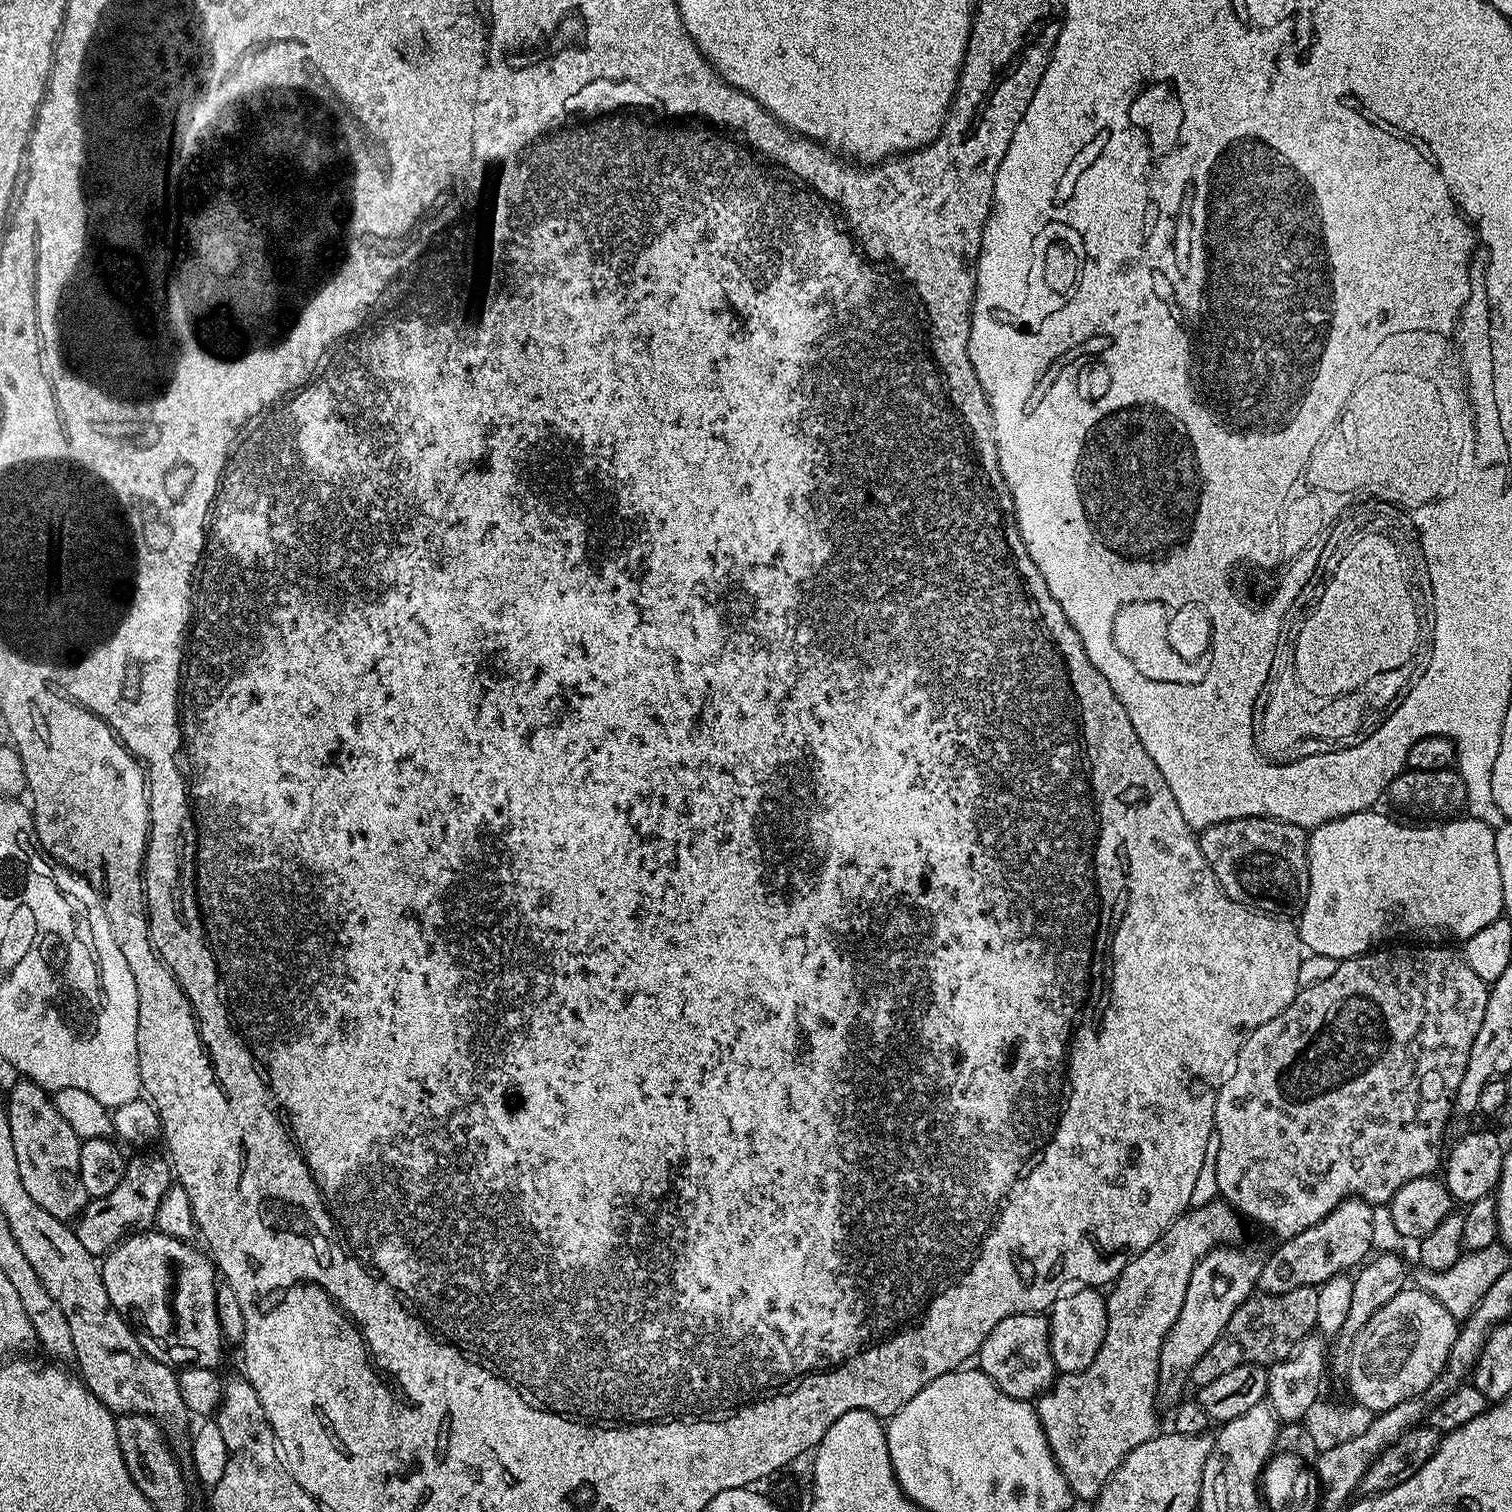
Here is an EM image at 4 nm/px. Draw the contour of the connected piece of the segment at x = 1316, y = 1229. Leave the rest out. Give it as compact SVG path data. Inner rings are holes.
M1355 1198L1343 1200L1333 1212L1326 1214L1326 1218L1322 1218L1314 1226L1302 1230L1302 1234L1283 1241L1279 1246L1276 1246L1280 1248L1274 1249L1272 1256L1270 1252L1270 1255L1265 1259L1262 1274L1256 1283L1257 1289L1269 1296L1284 1294L1290 1290L1296 1290L1298 1286L1322 1285L1340 1273L1347 1273L1350 1270L1348 1268L1355 1269L1357 1266L1363 1265L1366 1257L1373 1251L1374 1214L1372 1210L1373 1205L1367 1204L1364 1200Z

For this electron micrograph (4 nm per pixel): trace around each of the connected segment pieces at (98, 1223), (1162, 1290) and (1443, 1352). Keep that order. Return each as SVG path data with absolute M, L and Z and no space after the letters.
M136 1156L132 1160L131 1157L124 1165L124 1173L118 1186L114 1186L110 1194L89 1199L88 1205L75 1221L74 1231L78 1242L82 1242L82 1246L86 1246L86 1250L90 1250L92 1256L100 1258L111 1252L124 1237L151 1229L156 1219L159 1203L162 1202L163 1195L166 1194L173 1180L174 1172L167 1159L159 1160L156 1156Z
M1213 1198L1209 1204L1201 1208L1189 1207L1184 1215L1179 1216L1169 1228L1161 1231L1158 1242L1154 1242L1144 1252L1137 1252L1136 1257L1126 1265L1116 1277L1107 1293L1108 1321L1106 1322L1106 1338L1102 1338L1102 1346L1098 1354L1094 1354L1094 1362L1081 1372L1069 1372L1057 1375L1051 1389L1035 1401L1034 1407L1042 1430L1046 1434L1046 1442L1066 1478L1072 1487L1073 1497L1077 1501L1095 1501L1096 1496L1104 1488L1104 1483L1112 1477L1112 1472L1134 1450L1134 1446L1142 1446L1151 1436L1157 1435L1156 1408L1158 1409L1158 1370L1160 1369L1160 1351L1166 1334L1174 1326L1178 1318L1178 1310L1182 1310L1182 1298L1186 1298L1186 1282L1190 1282L1190 1274L1194 1274L1194 1266L1212 1248L1232 1246L1244 1232L1245 1221L1240 1213L1219 1198Z
M1415 1286L1404 1287L1379 1308L1374 1318L1362 1326L1358 1338L1354 1338L1346 1377L1351 1399L1375 1414L1398 1406L1398 1402L1415 1400L1446 1366L1457 1331L1458 1322L1438 1298Z

